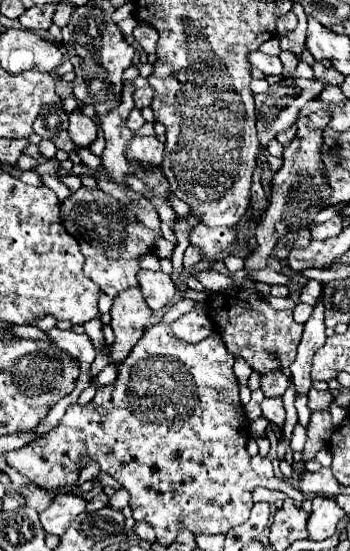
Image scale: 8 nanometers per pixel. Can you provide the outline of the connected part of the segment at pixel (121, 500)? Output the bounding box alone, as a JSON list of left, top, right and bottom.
[109,489,131,509]

